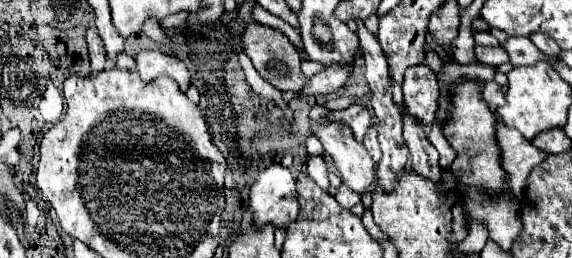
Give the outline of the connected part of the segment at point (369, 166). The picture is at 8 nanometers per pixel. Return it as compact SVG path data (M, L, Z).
M339 119L327 127L319 127L311 121L311 129L323 143L325 153L331 155L343 185L355 193L365 193L375 179L375 161L365 151L363 143L355 139L351 127Z

